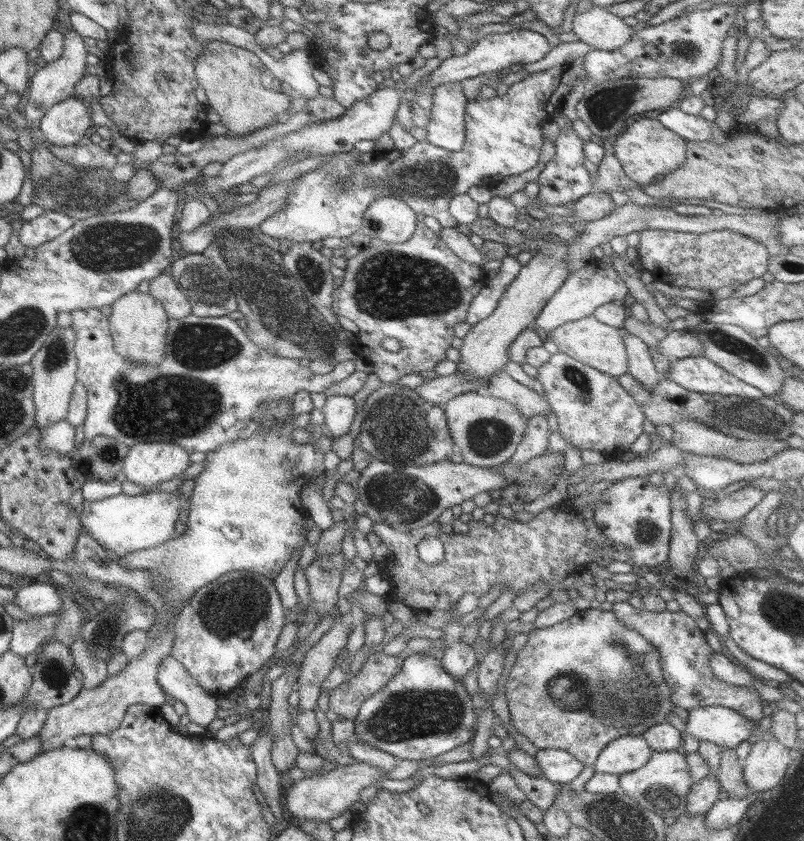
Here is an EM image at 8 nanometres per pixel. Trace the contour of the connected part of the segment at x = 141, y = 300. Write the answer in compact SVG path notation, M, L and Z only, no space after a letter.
M133 290L113 301L109 306L108 331L112 338L112 349L127 362L136 365L157 365L165 354L165 337L168 319L159 302L149 294Z

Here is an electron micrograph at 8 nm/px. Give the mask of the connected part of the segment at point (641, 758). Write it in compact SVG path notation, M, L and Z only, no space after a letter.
M641 735L615 738L599 752L593 764L593 774L621 776L633 772L645 765L651 754Z

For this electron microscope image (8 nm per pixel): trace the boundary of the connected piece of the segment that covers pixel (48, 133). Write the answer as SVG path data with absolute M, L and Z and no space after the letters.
M71 96L56 102L42 114L37 132L51 145L66 147L83 137L91 125L90 107Z

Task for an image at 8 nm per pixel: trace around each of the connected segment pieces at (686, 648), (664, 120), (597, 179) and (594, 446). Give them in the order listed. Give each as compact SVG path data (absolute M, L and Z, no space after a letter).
M616 601L610 610L615 618L629 630L633 630L646 639L656 650L660 671L664 683L669 687L670 700L677 709L689 710L703 706L721 706L733 709L743 719L751 721L754 732L764 718L762 705L756 690L749 687L729 686L717 680L711 672L709 657L712 650L705 643L704 631L700 630L695 621L683 611L649 612L631 607L627 601Z
M673 106L662 111L662 113L657 115L656 119L667 130L673 131L686 141L703 142L711 140L713 121L705 120L701 118L701 115L685 114Z
M605 151L601 162L597 164L597 173L595 177L590 177L592 187L590 192L609 192L621 191L625 192L628 188L639 187L631 182L624 173L619 161L615 158L615 153Z
M557 351L537 369L535 378L543 388L548 408L555 414L561 438L579 450L596 450L617 459L642 433L644 416L637 403L615 378Z

